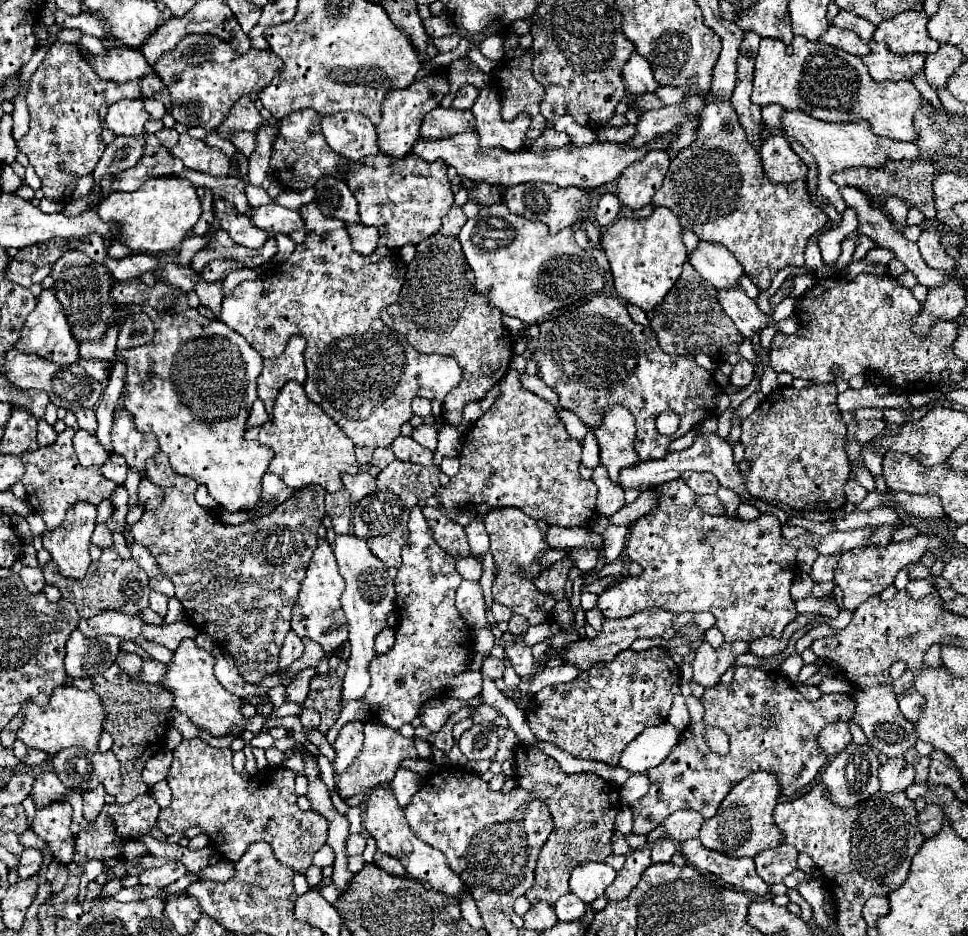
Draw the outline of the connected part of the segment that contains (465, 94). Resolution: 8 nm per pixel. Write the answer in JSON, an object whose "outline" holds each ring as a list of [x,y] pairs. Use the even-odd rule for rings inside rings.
{"outline":[[[463,86],[459,90],[459,94],[455,96],[455,100],[453,100],[453,108],[455,110],[469,110],[473,106],[477,96],[479,96],[479,88],[475,88],[475,86]]]}

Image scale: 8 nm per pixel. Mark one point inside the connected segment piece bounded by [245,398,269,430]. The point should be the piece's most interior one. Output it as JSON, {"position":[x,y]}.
{"position":[258,417]}

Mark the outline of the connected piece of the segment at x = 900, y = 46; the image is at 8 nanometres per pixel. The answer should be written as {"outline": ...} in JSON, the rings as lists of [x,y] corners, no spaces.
{"outline":[[[907,10],[891,20],[885,20],[875,30],[875,40],[885,42],[893,54],[923,54],[929,56],[939,48],[939,42],[927,34],[929,18],[923,12]]]}

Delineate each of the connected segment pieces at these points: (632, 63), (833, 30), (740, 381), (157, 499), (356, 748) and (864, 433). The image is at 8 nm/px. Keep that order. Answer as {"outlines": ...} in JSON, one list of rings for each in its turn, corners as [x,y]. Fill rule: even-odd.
{"outlines":[[[[633,52],[631,58],[625,62],[625,66],[621,70],[621,76],[625,78],[629,90],[635,96],[641,96],[641,94],[647,94],[647,92],[655,92],[659,88],[659,84],[653,78],[649,62],[637,52]]],[[[833,24],[827,28],[827,32],[819,40],[825,44],[831,44],[835,48],[841,48],[853,56],[865,56],[869,52],[867,42],[859,40],[859,36],[855,36],[851,30],[843,30],[843,28],[837,28]]],[[[741,360],[739,364],[733,366],[733,372],[731,372],[731,376],[729,376],[729,382],[731,382],[731,386],[735,386],[735,388],[745,388],[745,386],[751,384],[753,376],[755,376],[755,370],[753,370],[751,362]]],[[[141,480],[139,484],[139,506],[143,510],[153,510],[163,502],[163,488],[153,484],[151,480]]],[[[353,721],[345,724],[339,732],[339,738],[335,740],[335,744],[341,744],[341,752],[337,754],[333,768],[337,774],[343,774],[349,764],[355,760],[355,756],[361,752],[363,748],[363,722]]],[[[863,420],[863,422],[859,422],[859,428],[857,428],[859,444],[865,444],[865,442],[873,440],[875,436],[879,436],[885,430],[885,426],[887,424],[883,420]]]]}

